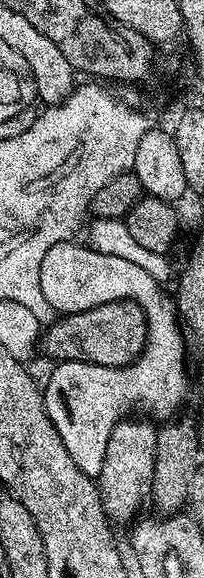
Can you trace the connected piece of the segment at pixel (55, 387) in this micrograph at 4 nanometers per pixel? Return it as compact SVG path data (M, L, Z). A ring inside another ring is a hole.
M75 241L53 245L53 249L45 253L45 261L41 261L39 276L41 293L45 293L45 301L50 303L56 302L55 291L72 291L79 299L91 299L87 301L128 299L141 305L147 318L147 344L133 363L127 367L102 367L63 361L52 366L55 368L47 379L47 387L45 383L42 388L49 421L53 421L61 441L65 441L69 457L73 457L86 475L98 477L109 433L113 433L116 425L134 412L131 411L134 407L139 410L136 412L147 417L171 417L187 395L187 367L183 364L184 332L179 313L169 291L167 295L168 288L154 280L141 266L133 265L122 257L99 253L90 245L78 247Z

